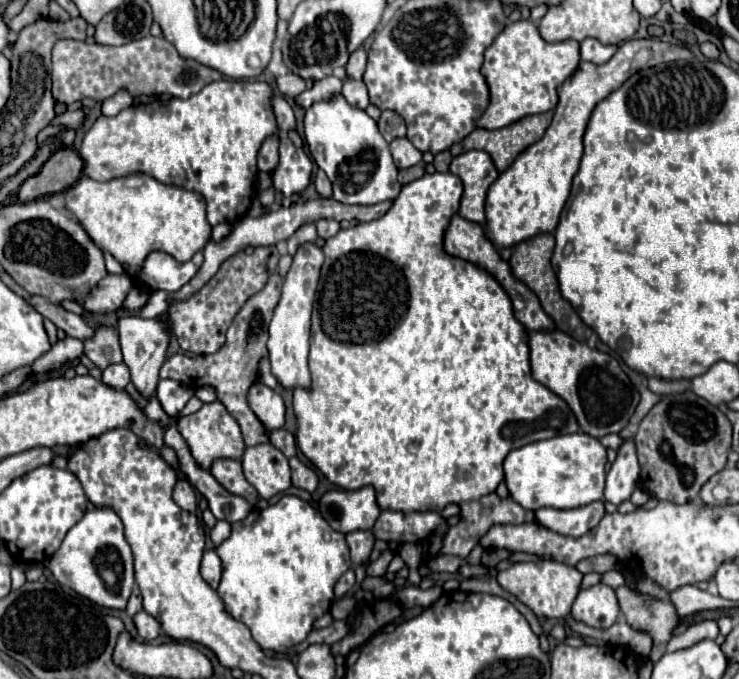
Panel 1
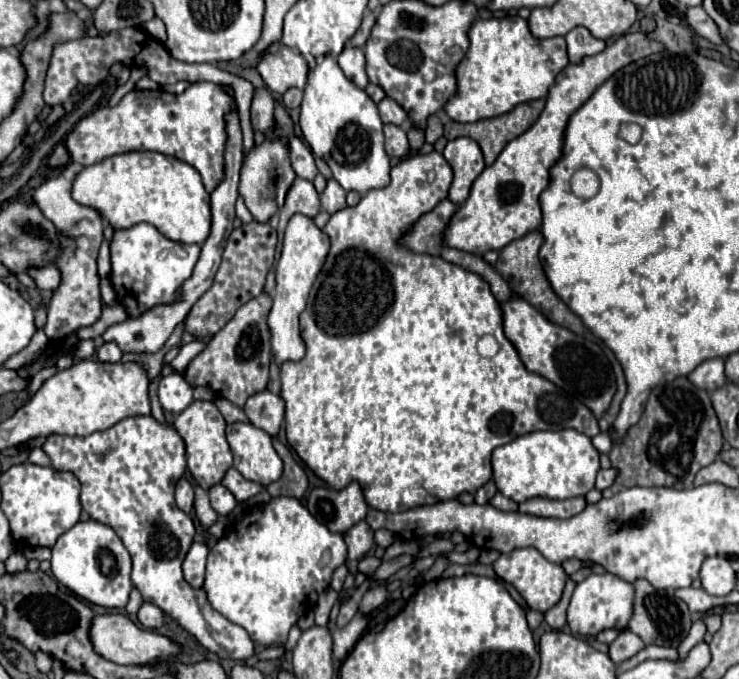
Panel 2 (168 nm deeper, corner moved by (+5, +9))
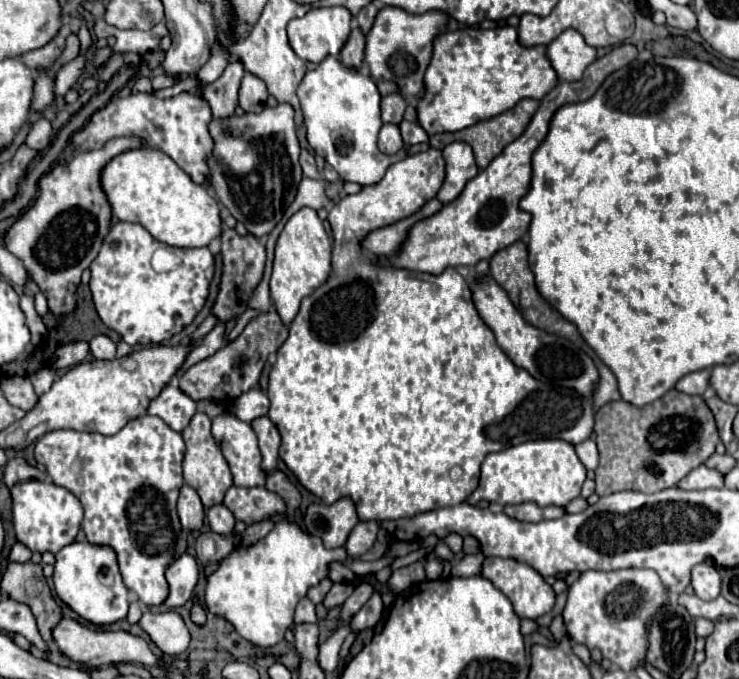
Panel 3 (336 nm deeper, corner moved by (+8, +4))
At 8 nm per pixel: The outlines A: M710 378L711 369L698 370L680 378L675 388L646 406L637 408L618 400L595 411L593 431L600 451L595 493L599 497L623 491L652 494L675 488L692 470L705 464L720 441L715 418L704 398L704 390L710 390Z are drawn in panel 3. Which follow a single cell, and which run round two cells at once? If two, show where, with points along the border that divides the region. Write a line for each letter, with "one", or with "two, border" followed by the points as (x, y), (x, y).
A: two, border (674, 388), (689, 393), (703, 396)

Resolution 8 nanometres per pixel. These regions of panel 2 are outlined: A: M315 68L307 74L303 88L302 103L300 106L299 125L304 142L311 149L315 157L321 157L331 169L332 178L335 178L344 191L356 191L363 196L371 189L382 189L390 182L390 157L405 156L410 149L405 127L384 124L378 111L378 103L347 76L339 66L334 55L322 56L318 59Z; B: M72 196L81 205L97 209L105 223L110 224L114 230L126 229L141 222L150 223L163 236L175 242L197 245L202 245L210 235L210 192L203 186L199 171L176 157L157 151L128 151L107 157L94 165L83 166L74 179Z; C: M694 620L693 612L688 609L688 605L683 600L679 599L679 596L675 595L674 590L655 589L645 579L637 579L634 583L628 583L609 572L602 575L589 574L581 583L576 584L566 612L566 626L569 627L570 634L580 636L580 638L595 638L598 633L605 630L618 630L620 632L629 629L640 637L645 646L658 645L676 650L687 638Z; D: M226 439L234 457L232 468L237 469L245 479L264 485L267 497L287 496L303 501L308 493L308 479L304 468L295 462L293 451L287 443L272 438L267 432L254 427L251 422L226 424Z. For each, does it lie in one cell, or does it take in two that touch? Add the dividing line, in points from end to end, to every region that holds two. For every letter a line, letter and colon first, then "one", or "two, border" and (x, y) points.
A: two, border (384, 124), (383, 146), (390, 156)
B: one
C: two, border (634, 583), (633, 610), (627, 623), (628, 628)
D: two, border (272, 438), (271, 442), (274, 451), (282, 460), (282, 473), (265, 488)

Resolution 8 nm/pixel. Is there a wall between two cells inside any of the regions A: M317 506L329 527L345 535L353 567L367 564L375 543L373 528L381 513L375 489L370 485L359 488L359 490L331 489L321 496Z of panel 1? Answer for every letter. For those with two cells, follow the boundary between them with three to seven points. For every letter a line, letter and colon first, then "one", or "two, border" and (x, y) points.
A: two, border (372, 530), (355, 530), (345, 535)

